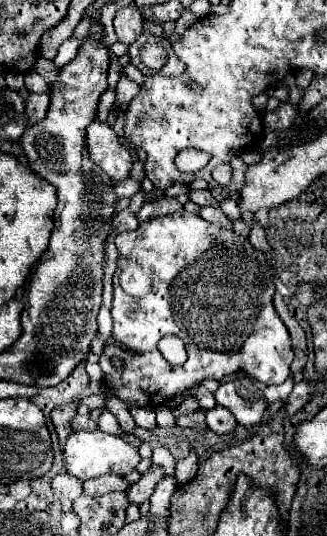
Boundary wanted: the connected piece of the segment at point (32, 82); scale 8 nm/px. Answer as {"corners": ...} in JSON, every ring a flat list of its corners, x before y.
{"corners":[[33,71,24,76,25,87,33,93,44,93,48,90,46,81,40,81,40,75]]}

